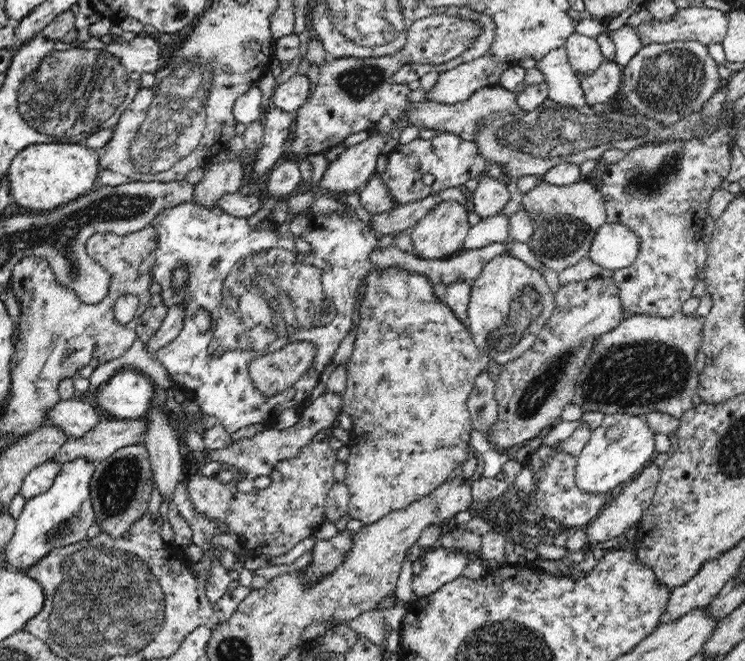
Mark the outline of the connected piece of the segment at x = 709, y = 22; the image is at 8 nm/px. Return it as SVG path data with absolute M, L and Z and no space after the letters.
M684 8L680 12L676 12L676 16L670 18L670 20L660 22L655 19L652 20L652 24L646 22L646 24L635 28L635 31L639 36L639 41L642 43L642 46L648 46L648 44L652 43L664 44L674 41L698 41L705 45L720 44L726 38L729 24L728 15L728 13L716 10L716 8Z

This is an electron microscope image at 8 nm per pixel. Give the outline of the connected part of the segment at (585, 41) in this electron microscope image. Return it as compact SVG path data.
M578 32L571 34L566 40L566 54L576 75L590 77L604 60L600 45L595 38L584 36Z

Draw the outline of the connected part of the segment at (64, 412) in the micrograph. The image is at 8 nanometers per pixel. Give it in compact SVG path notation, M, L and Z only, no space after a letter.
M60 399L48 409L42 427L56 427L64 432L64 435L68 435L68 438L82 438L96 426L96 423L102 422L105 418L105 414L90 403Z

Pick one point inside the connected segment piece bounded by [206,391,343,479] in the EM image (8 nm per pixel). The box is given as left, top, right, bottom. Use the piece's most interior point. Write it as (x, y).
(257, 456)

